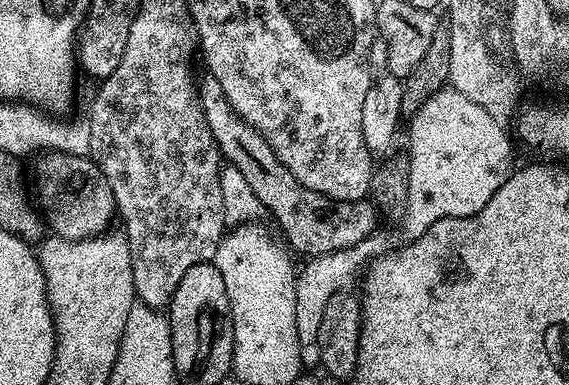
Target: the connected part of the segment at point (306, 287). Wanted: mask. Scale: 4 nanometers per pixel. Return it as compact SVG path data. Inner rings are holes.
M371 236L352 247L342 248L340 251L324 253L321 256L311 257L306 265L299 268L295 281L295 326L298 330L299 359L301 366L314 369L320 365L321 347L318 346L319 324L322 323L323 308L331 295L345 292L352 287L352 283L359 278L363 269L378 253L374 250L378 237Z

